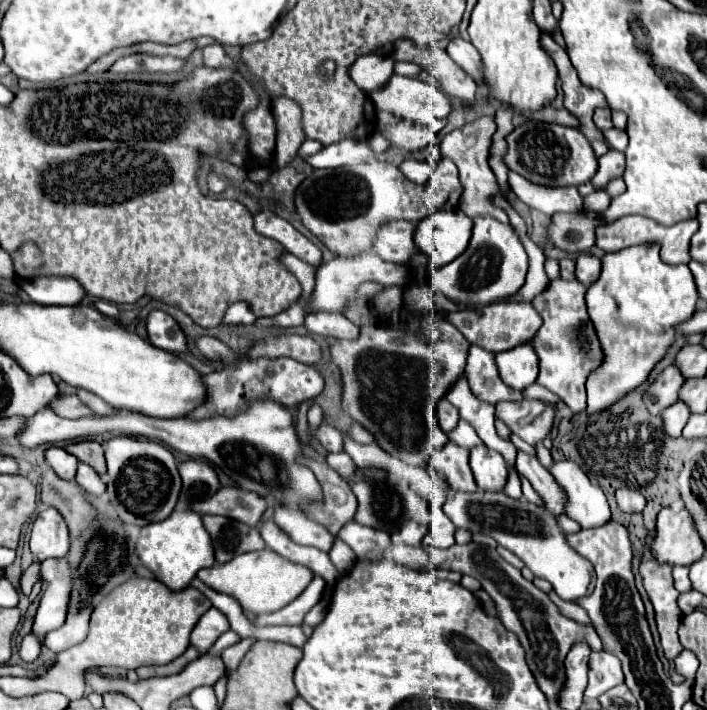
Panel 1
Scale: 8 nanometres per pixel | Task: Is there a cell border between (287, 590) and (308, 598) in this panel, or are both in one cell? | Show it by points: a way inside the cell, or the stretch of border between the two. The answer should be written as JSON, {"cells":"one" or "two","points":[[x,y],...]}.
{"cells":"two","points":[[255,615],[271,614],[293,602],[308,587],[313,574]]}

